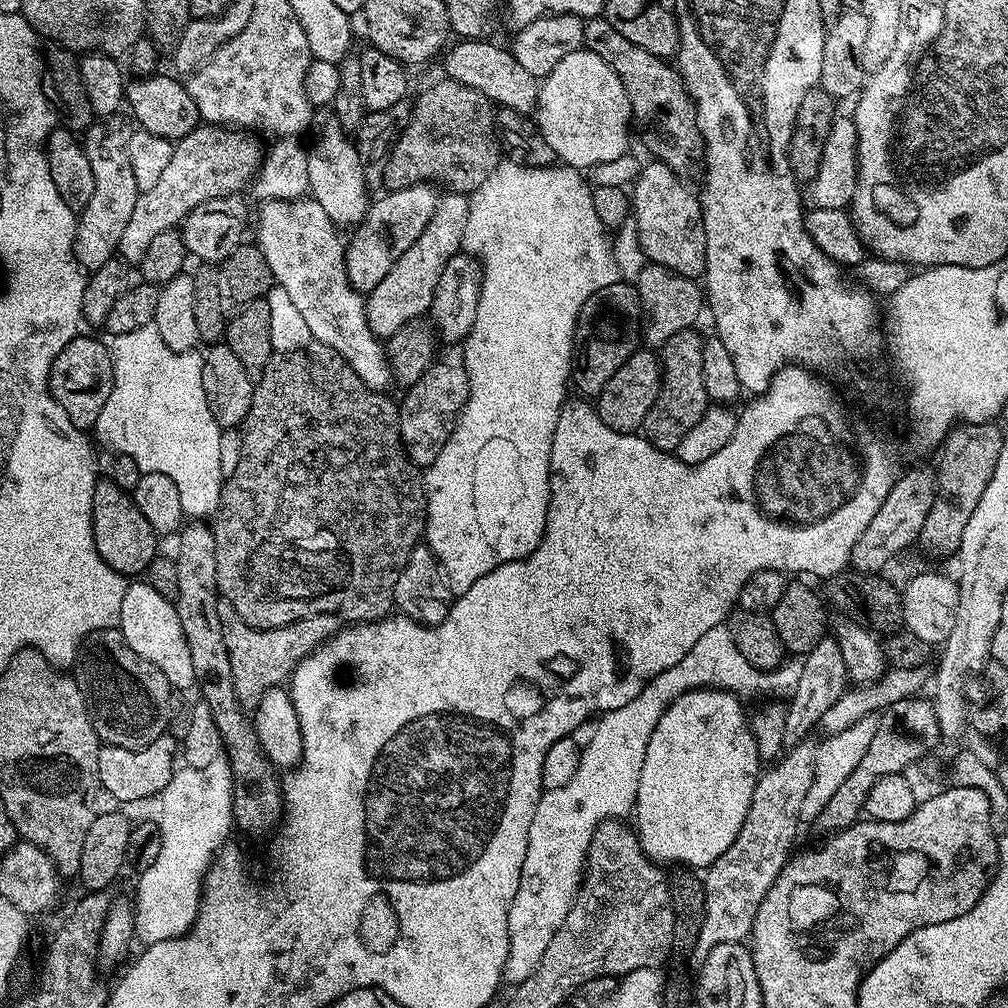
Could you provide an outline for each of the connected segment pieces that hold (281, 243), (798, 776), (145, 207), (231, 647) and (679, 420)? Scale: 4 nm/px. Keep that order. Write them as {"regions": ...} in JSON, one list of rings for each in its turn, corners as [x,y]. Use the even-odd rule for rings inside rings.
{"regions":[[[[311,198],[266,200],[259,207],[254,243],[265,256],[273,281],[290,294],[291,301],[302,314],[311,339],[330,346],[330,350],[338,350],[366,387],[384,392],[387,384],[393,383],[388,355],[384,353],[381,337],[370,330],[365,297],[353,290],[346,274],[346,244],[342,236],[340,240],[337,224]]],[[[805,738],[787,749],[786,754],[773,768],[765,767],[756,778],[754,798],[750,798],[750,810],[738,838],[703,873],[706,894],[706,914],[702,930],[696,935],[694,956],[703,962],[706,954],[719,944],[738,944],[747,941],[752,934],[758,906],[766,898],[770,886],[778,878],[793,855],[792,843],[796,840],[796,827],[802,823],[800,811],[806,799],[806,790],[814,782],[816,773],[815,743]]],[[[204,122],[190,134],[186,134],[186,138],[175,141],[170,154],[170,162],[166,166],[166,171],[162,173],[162,178],[158,178],[158,183],[150,186],[150,190],[141,192],[139,198],[134,202],[130,222],[126,222],[126,230],[122,230],[118,249],[119,259],[132,266],[139,265],[142,254],[146,254],[150,242],[154,242],[154,238],[158,238],[158,234],[173,231],[188,217],[190,210],[194,210],[202,202],[232,198],[235,192],[240,192],[243,188],[245,191],[251,185],[256,173],[260,171],[262,163],[262,151],[260,152],[260,144],[255,138],[257,139],[255,135],[235,126],[221,126]]],[[[226,602],[218,606],[218,618],[222,622],[222,638],[226,642],[226,654],[230,654],[230,674],[234,694],[239,698],[245,709],[255,709],[256,703],[266,694],[266,690],[281,687],[291,677],[292,671],[313,651],[324,643],[329,637],[336,634],[340,628],[339,617],[330,615],[314,615],[308,619],[299,619],[281,628],[251,628],[242,618],[236,616],[236,611]]],[[[687,328],[674,338],[670,338],[659,349],[662,379],[658,398],[654,406],[650,406],[650,414],[646,414],[642,425],[642,435],[649,440],[655,448],[674,450],[686,438],[686,430],[702,418],[702,414],[710,407],[708,392],[704,388],[702,378],[702,346],[705,337],[699,336],[696,330]]]]}

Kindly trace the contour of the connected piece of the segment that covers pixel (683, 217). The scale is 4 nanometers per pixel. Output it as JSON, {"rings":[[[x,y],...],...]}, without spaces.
{"rings":[[[653,159],[648,163],[652,164],[645,163],[630,185],[630,216],[638,230],[638,242],[651,263],[699,281],[706,270],[706,230],[702,222],[699,195],[693,189],[691,192],[680,181],[683,179],[678,173],[661,160]]]}

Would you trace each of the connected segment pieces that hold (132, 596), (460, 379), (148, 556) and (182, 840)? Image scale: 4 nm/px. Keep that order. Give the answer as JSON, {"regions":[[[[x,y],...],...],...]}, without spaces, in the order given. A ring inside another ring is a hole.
{"regions":[[[[146,582],[129,583],[122,598],[122,614],[118,627],[130,650],[146,658],[146,662],[154,662],[154,666],[158,666],[158,670],[166,674],[173,689],[180,690],[196,684],[194,661],[190,659],[190,646],[186,646],[186,634],[182,634],[175,603],[162,598],[162,594],[154,590],[154,586]]],[[[434,362],[418,378],[418,382],[403,393],[404,398],[398,406],[400,437],[404,449],[412,463],[419,468],[427,468],[438,458],[442,446],[456,429],[460,412],[468,400],[469,380],[463,365],[441,362]]],[[[100,478],[96,481],[92,503],[92,533],[98,554],[106,566],[119,572],[125,578],[136,578],[147,573],[150,562],[158,554],[158,534],[146,522],[142,510],[138,510],[133,493],[124,492],[111,480]]],[[[221,758],[210,762],[210,766],[184,766],[173,771],[170,782],[161,790],[158,823],[166,843],[154,866],[139,873],[140,885],[136,888],[134,899],[135,939],[141,940],[141,945],[166,942],[191,930],[200,913],[204,875],[216,859],[217,852],[229,843],[228,835],[234,832],[233,783],[232,767],[227,759]]]]}

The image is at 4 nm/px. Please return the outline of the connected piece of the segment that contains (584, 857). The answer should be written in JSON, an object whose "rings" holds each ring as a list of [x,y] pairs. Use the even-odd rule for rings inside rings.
{"rings":[[[726,626],[711,628],[698,638],[698,642],[694,642],[690,654],[686,654],[682,662],[670,666],[670,670],[662,670],[662,674],[655,676],[638,698],[630,698],[626,706],[618,706],[618,710],[610,710],[597,719],[594,738],[588,746],[580,749],[578,771],[566,786],[541,792],[538,806],[534,809],[518,894],[514,894],[514,902],[508,908],[510,954],[504,967],[505,985],[521,984],[534,974],[542,962],[542,954],[546,954],[546,946],[550,946],[550,938],[554,938],[558,926],[566,922],[566,914],[570,914],[570,906],[575,902],[580,881],[584,878],[584,865],[588,862],[596,827],[609,818],[633,815],[646,746],[665,710],[683,692],[709,686],[723,688],[741,698],[790,698],[794,690],[798,690],[803,669],[803,663],[796,658],[785,659],[774,670],[750,666],[750,662],[742,658],[738,646],[734,646],[734,638],[730,638],[730,630]]]}

